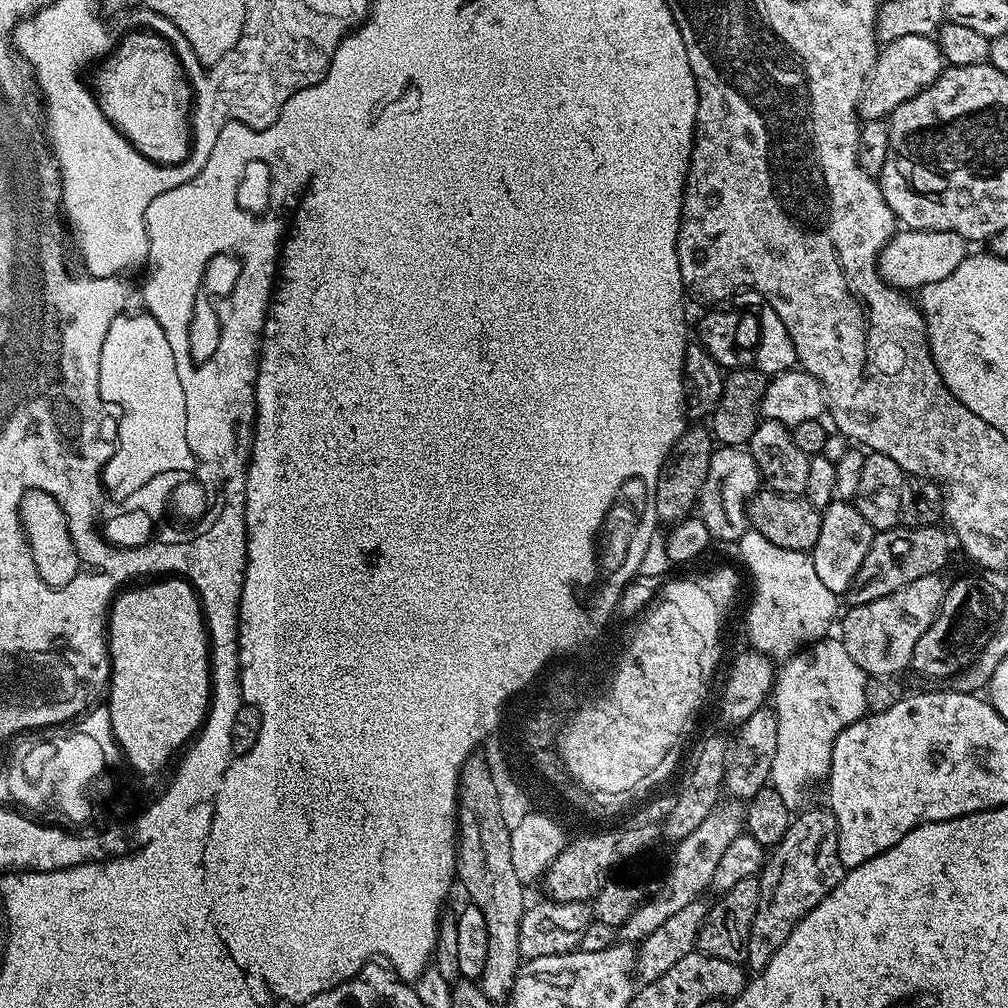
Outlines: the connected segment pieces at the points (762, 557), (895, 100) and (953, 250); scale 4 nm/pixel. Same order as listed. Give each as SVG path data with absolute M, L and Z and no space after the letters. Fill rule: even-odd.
M747 531L744 533L744 537L738 542L738 548L740 548L740 556L744 559L744 564L748 567L750 575L756 579L756 608L752 608L748 612L748 641L747 643L751 647L755 648L757 652L766 654L773 662L781 662L787 656L792 656L783 665L779 665L776 673L776 682L774 685L774 707L776 710L776 717L778 718L778 750L774 750L774 766L772 767L772 778L770 781L770 787L774 790L778 790L779 796L782 798L782 802L786 802L786 806L793 810L799 809L800 803L804 800L804 795L808 792L808 784L812 784L816 779L827 777L828 767L832 761L832 751L834 750L834 742L838 738L838 734L842 730L846 730L846 726L850 726L854 722L858 722L868 712L866 706L866 682L868 676L858 666L858 662L854 662L854 658L850 658L850 654L846 654L846 646L843 639L835 638L836 640L820 640L828 632L828 627L832 624L832 619L836 616L836 600L838 600L837 593L826 590L826 586L821 580L818 579L817 572L814 571L814 562L811 555L806 552L799 552L798 550L786 550L782 546L774 546L774 542L769 542L768 539L762 538L762 534L758 534L754 531ZM815 640L820 640L817 644L812 644ZM803 644L812 644L805 652L796 652ZM776 700L776 701L775 701Z
M910 34L883 45L876 53L876 65L864 84L864 93L860 95L859 119L884 120L891 116L895 108L902 106L902 102L926 90L926 86L937 80L945 67L944 56L932 36Z
M917 228L900 230L880 251L878 257L880 275L894 288L919 290L930 282L942 282L942 278L946 278L946 274L951 274L969 252L970 248L966 241L953 232Z

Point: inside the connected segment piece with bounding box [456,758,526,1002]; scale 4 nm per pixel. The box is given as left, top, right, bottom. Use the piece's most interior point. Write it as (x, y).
(484, 870)

